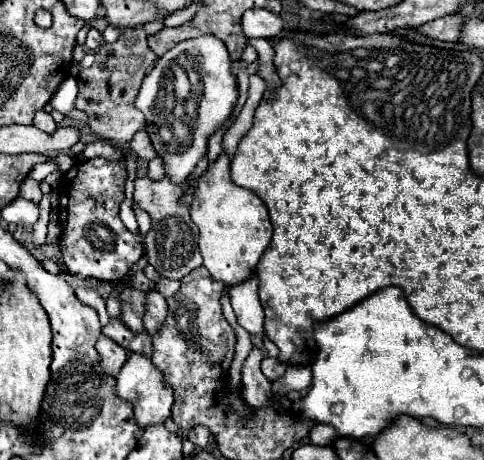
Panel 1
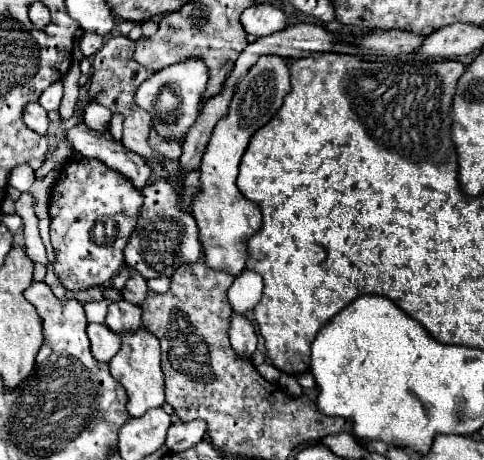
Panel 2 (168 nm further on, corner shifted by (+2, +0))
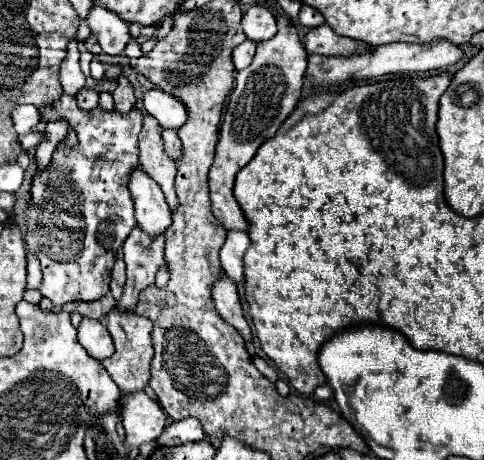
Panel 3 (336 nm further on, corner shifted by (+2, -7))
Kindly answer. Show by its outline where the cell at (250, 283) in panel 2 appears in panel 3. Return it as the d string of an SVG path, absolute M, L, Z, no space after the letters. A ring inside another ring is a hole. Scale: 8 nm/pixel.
M228 230L226 234L226 242L220 250L220 262L224 272L234 280L234 282L242 282L244 280L244 272L242 272L242 256L246 252L250 244L250 238L246 232L242 230Z

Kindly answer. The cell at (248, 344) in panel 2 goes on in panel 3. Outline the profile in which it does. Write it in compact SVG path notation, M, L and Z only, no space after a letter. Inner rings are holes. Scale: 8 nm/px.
M224 272L212 286L212 298L214 298L218 314L228 324L232 324L242 334L244 340L250 340L252 334L250 334L250 326L248 326L248 322L244 320L244 314L242 314L242 306L240 306L236 284Z

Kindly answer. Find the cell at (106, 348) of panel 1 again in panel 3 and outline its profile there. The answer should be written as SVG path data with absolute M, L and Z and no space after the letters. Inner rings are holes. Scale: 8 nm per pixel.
M84 318L82 324L78 326L78 342L96 360L104 360L114 354L114 344L112 344L110 332L106 330L106 326L100 320Z

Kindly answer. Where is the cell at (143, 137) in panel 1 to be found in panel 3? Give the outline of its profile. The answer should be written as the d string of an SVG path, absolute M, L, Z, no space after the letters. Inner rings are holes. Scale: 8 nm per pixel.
M162 130L162 140L164 140L164 146L166 146L166 154L172 160L180 160L182 144L180 144L180 138L178 138L176 130Z

